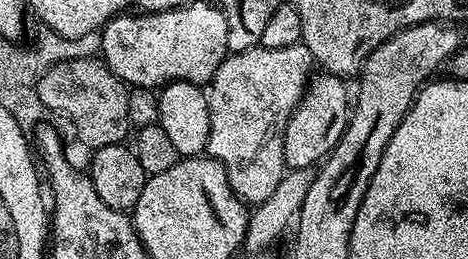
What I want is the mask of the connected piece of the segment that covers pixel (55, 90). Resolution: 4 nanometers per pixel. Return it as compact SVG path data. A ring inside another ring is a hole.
M95 57L95 59L63 59L60 63L53 64L48 71L47 68L44 70L39 76L37 85L37 93L41 97L44 108L48 112L56 111L57 114L64 115L67 118L66 122L77 133L79 140L92 149L122 143L128 138L129 132L132 130L129 121L128 90L128 84L122 83L99 57Z

